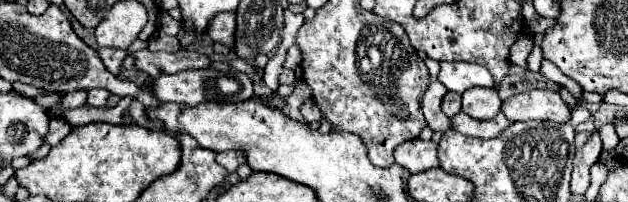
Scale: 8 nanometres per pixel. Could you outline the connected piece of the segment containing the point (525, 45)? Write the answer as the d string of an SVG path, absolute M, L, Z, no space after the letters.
M521 33L519 35L519 39L515 41L515 45L511 47L511 61L515 63L515 65L519 65L521 69L527 69L527 55L531 53L531 49L533 49L533 39L531 39L531 35L529 33Z

